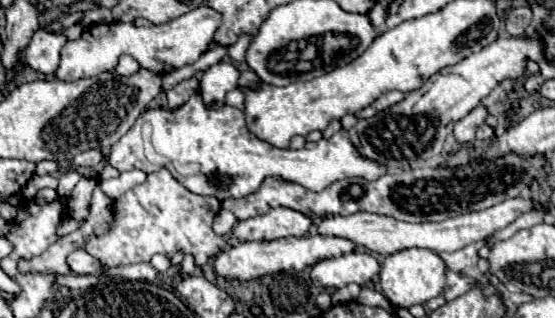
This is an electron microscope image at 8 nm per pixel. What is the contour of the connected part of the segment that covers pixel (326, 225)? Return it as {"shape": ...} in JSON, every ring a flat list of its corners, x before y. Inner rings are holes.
{"shape":[[517,197,517,199,509,199,503,203,497,203,485,211,475,211,475,213,467,213,461,217,451,217,445,219,441,223,403,223,397,221,393,217,385,217,385,215,373,215,373,213,355,213,351,217,329,217,323,219,317,225,317,231,321,235,335,235,335,237,345,237,373,253,381,253,381,255,391,255,395,251,401,249,409,249,409,247,421,247,421,249,431,249,435,253,443,253,443,251,457,251,463,249,465,245,483,241,487,237,491,237,497,229,507,227,509,223,513,223,521,213,529,211,537,207,531,199,525,197]]}

